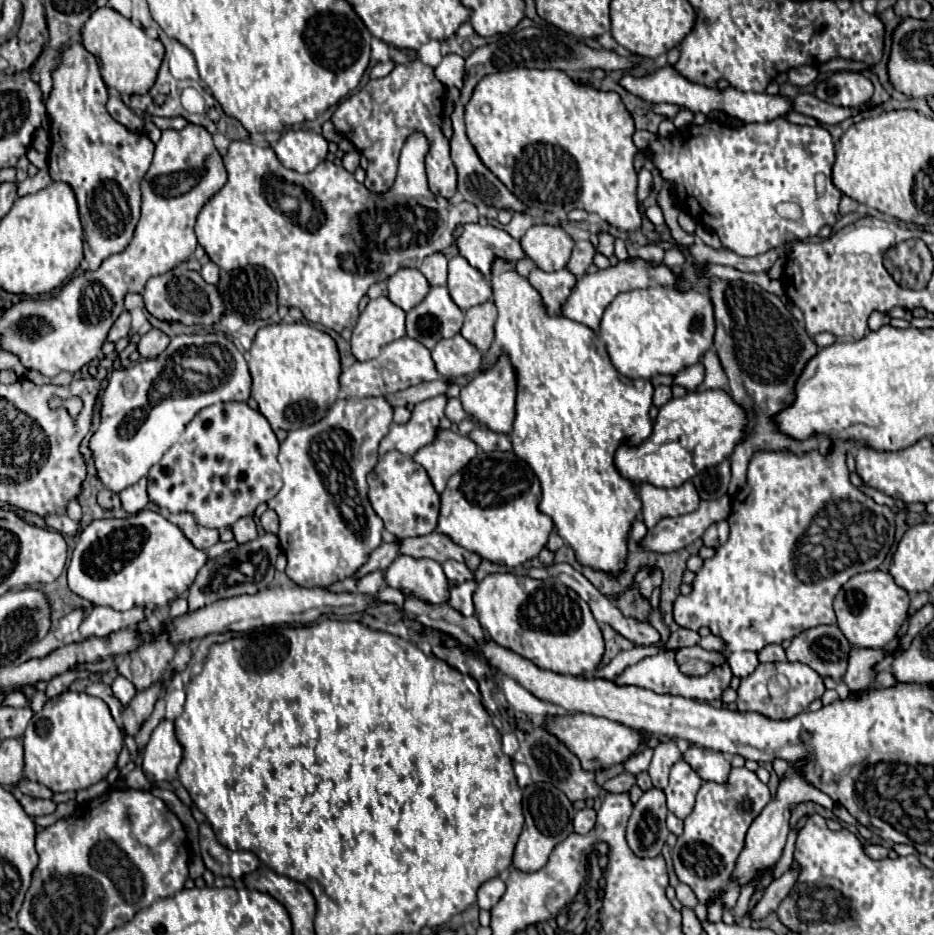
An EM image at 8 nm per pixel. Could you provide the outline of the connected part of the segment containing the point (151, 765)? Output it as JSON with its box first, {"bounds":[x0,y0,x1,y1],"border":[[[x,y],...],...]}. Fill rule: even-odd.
{"bounds":[142,719,182,781],"border":[[[162,719],[152,731],[144,751],[142,769],[150,781],[174,781],[182,761],[182,747],[174,735],[174,723]]]}

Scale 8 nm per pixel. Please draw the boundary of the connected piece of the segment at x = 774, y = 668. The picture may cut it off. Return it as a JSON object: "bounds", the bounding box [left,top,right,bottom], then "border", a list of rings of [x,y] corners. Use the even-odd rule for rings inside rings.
{"bounds":[738,663,824,719],"border":[[[760,663],[754,673],[750,673],[748,677],[744,677],[740,681],[740,687],[738,687],[738,711],[746,713],[746,711],[758,711],[770,719],[790,719],[802,711],[808,709],[808,705],[816,699],[816,697],[822,697],[824,693],[824,683],[822,683],[822,677],[818,677],[818,673],[814,673],[814,669],[810,669],[808,665],[802,665],[802,663]]]}

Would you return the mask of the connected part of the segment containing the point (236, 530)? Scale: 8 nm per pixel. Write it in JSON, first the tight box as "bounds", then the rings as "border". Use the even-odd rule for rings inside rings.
{"bounds":[230,515,258,543],"border":[[[252,515],[238,519],[234,525],[230,525],[230,529],[232,529],[234,539],[236,539],[238,543],[246,543],[246,541],[252,541],[252,539],[258,537],[258,527],[256,527]]]}

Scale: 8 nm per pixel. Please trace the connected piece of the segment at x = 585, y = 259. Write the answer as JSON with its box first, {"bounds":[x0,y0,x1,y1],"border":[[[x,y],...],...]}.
{"bounds":[568,241,596,277],"border":[[[576,241],[572,257],[568,261],[568,269],[576,275],[582,277],[586,273],[586,269],[592,265],[592,257],[596,253],[596,247],[592,245],[592,241]]]}

